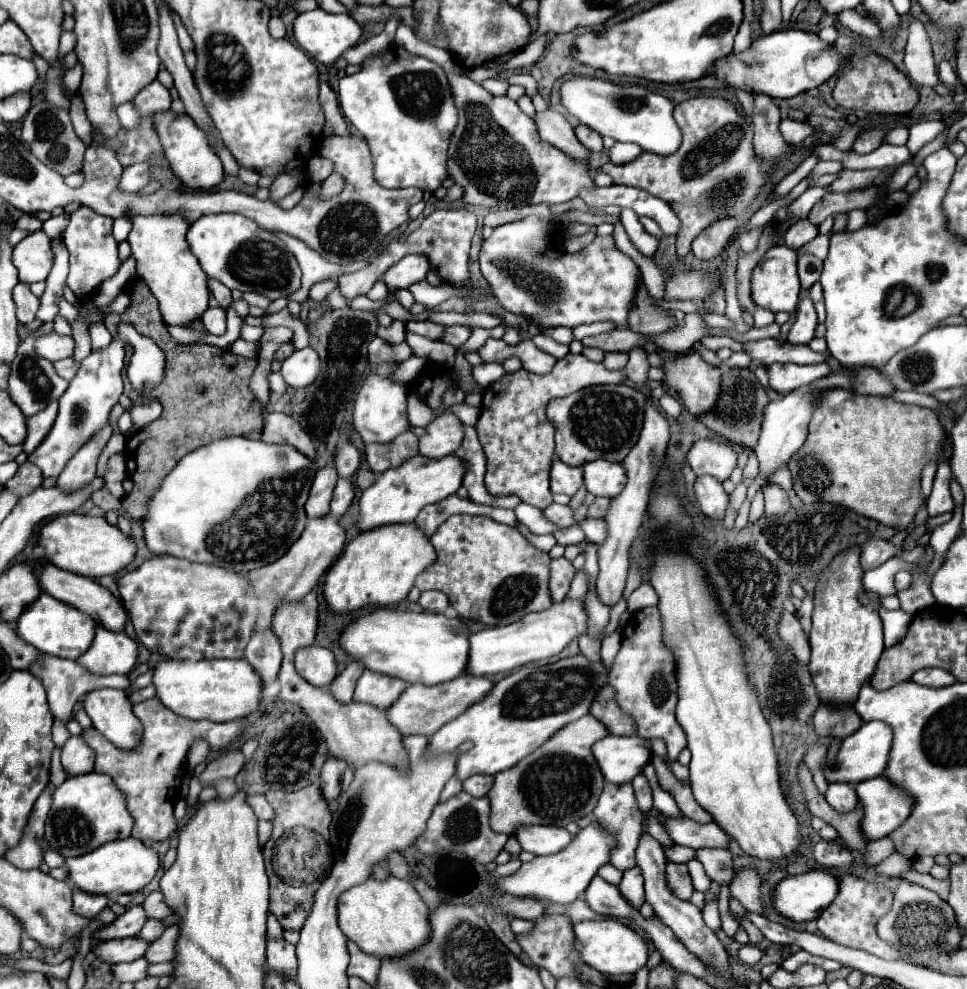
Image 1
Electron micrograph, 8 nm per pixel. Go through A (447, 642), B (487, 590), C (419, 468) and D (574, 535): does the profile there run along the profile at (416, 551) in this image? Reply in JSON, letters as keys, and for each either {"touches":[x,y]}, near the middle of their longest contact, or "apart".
{"A":{"touches":[384,606]},"B":{"touches":[430,564]},"C":{"touches":[386,523]},"D":"apart"}

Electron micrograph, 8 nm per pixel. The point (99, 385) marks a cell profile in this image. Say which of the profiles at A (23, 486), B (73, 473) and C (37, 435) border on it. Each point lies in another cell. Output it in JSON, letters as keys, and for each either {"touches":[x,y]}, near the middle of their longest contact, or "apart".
{"A":{"touches":[37,466]},"B":{"touches":[80,448]},"C":{"touches":[50,429]}}

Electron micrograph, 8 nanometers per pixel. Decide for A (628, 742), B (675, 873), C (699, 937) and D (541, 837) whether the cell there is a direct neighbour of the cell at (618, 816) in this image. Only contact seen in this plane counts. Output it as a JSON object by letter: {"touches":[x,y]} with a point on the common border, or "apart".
{"A":{"touches":[617,784]},"B":"apart","C":{"touches":[636,847]},"D":"apart"}

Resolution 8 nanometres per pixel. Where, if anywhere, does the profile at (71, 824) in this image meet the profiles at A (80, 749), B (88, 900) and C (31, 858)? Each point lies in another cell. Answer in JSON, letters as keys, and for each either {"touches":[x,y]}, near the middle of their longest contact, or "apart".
{"A":{"touches":[80,773]},"B":"apart","C":{"touches":[45,821]}}

